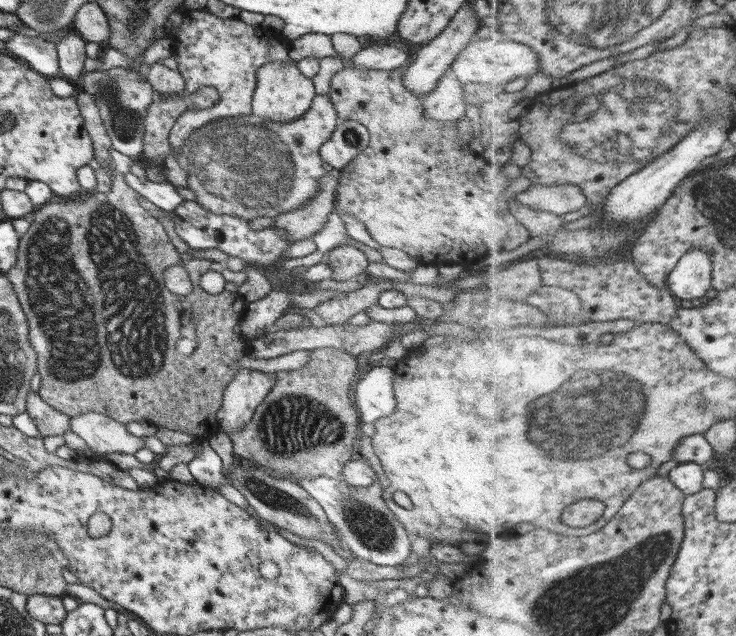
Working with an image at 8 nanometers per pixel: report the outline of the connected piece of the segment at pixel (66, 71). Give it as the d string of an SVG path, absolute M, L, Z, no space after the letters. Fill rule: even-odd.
M71 27L61 33L62 40L55 45L58 53L60 75L72 83L78 81L80 73L84 72L86 60L85 41L79 33Z

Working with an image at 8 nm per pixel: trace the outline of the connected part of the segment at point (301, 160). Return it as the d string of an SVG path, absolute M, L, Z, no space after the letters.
M316 95L304 116L288 123L266 121L255 114L237 118L219 119L192 131L181 150L177 150L178 162L189 174L188 186L196 194L196 204L210 213L229 214L254 220L258 216L276 217L284 212L304 208L318 192L319 178L332 168L319 155L319 148L334 133L340 118L328 95Z

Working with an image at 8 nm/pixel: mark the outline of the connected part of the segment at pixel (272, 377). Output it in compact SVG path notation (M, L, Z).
M240 368L223 392L226 410L221 410L222 420L216 420L221 430L227 434L242 430L277 380L276 373Z

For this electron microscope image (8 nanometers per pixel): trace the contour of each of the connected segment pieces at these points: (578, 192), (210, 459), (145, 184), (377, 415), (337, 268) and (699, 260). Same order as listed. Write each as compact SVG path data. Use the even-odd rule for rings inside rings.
M530 184L528 189L516 193L517 202L538 212L552 212L558 216L575 212L588 205L588 196L578 185Z
M206 444L200 450L200 454L195 456L187 465L195 482L200 485L226 486L226 484L229 484L229 480L222 471L222 460Z
M128 172L123 174L124 182L131 186L136 193L144 196L146 200L150 200L156 208L168 214L176 214L178 208L183 205L183 199L176 187L168 181L152 182L152 181L141 181L136 175Z
M386 365L373 367L354 386L354 405L360 414L360 423L375 423L391 415L394 404L393 369Z
M350 244L340 245L329 250L322 261L331 266L334 280L352 280L366 277L368 259L362 249Z
M696 247L688 251L681 258L678 266L669 276L668 286L679 300L691 300L696 304L704 302L706 300L706 294L714 288L715 269L716 266L713 261L713 254L704 247Z

